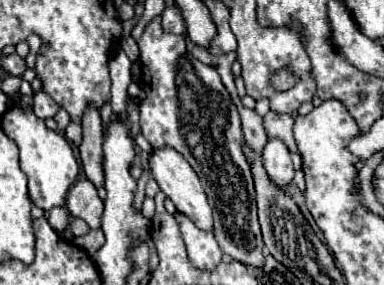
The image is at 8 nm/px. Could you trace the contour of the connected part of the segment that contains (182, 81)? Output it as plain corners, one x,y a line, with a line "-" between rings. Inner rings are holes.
161,17
153,19
143,37
139,39
141,49
141,65
143,65
143,77
141,87
147,93
145,101
141,103
141,133
143,137
155,147
171,147
181,153
187,163
193,167
193,171
199,175
209,205
213,209
215,219
215,239
223,253
231,255
233,259
249,265
249,267
261,267
265,261
263,255
263,239
261,229
257,221
257,205
255,205
255,187
253,187
253,175
251,165
243,153
243,131
241,131
241,119
237,113
237,107
231,101
229,91
223,87
219,73
199,63
189,51
187,41
183,35
169,35
161,29

